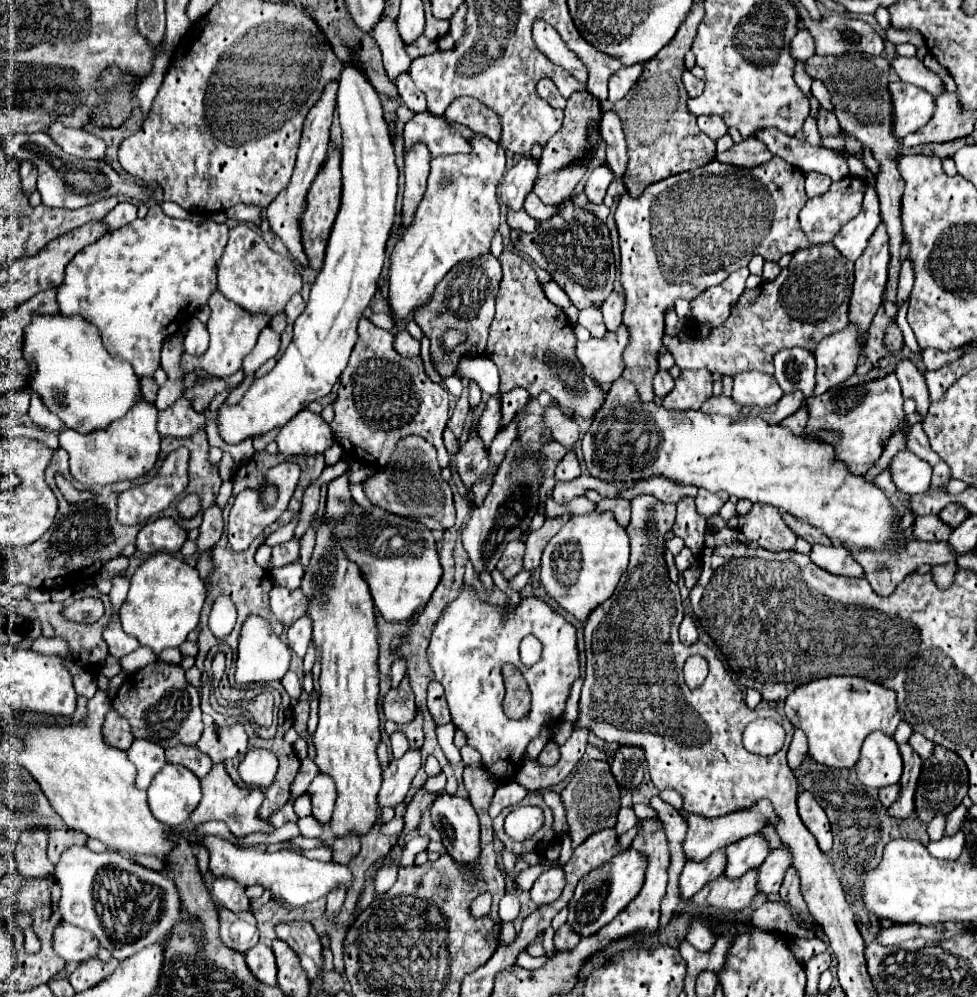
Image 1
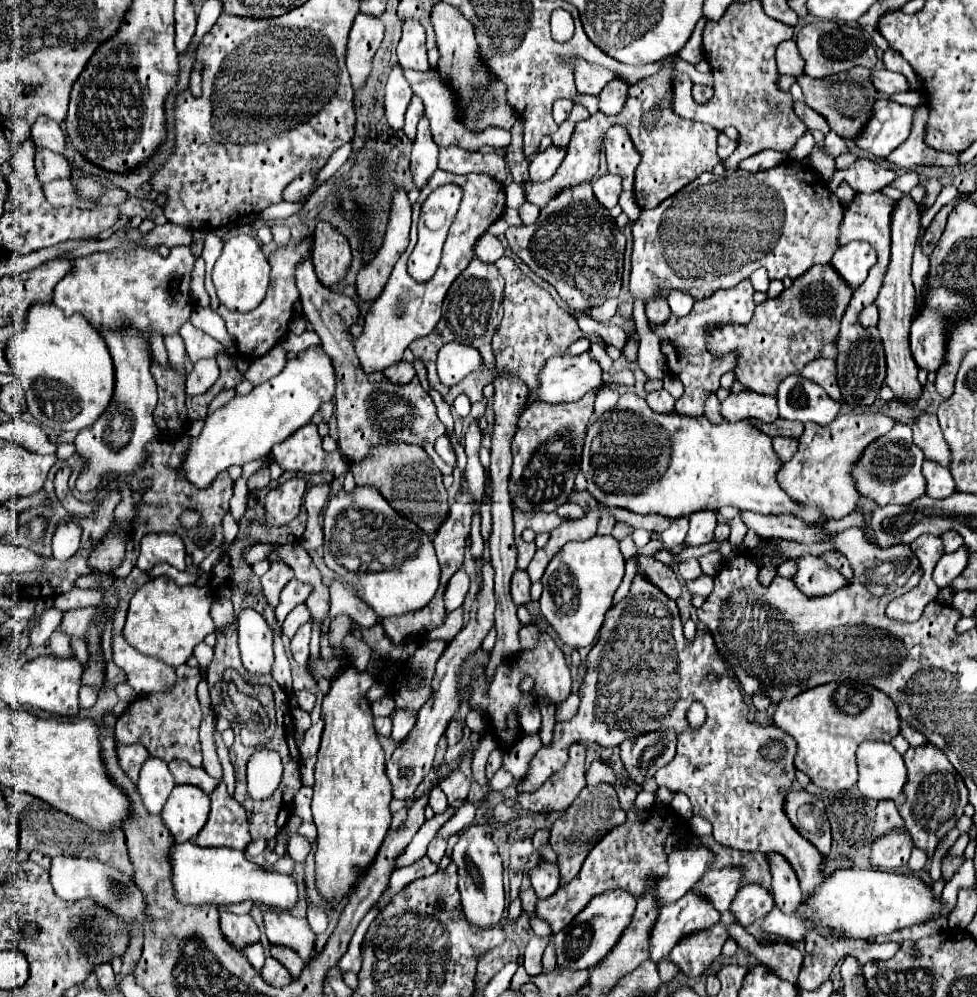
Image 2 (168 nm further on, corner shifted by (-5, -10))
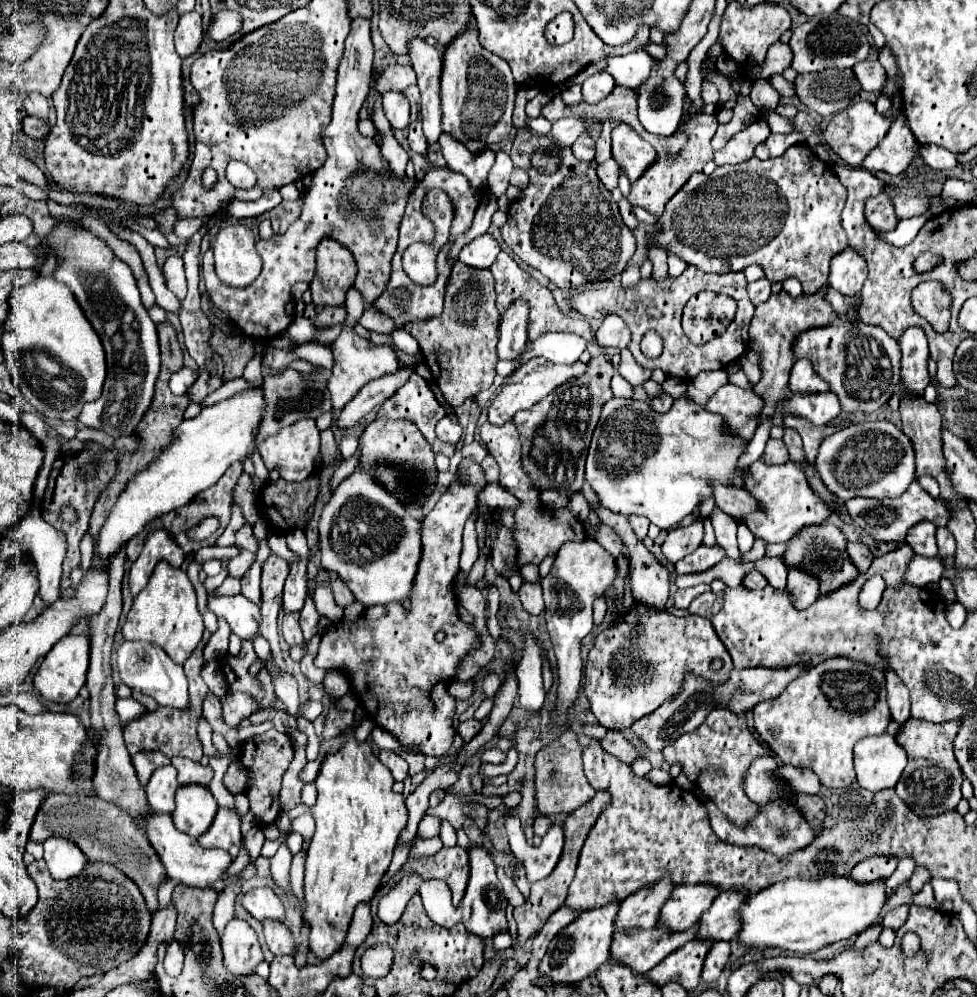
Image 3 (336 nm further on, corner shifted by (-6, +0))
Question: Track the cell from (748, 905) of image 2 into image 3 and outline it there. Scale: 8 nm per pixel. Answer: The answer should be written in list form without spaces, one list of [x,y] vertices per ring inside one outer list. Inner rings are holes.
[[[720,892],[712,908],[700,916],[698,938],[734,940],[738,936],[738,908],[746,904],[746,892]]]

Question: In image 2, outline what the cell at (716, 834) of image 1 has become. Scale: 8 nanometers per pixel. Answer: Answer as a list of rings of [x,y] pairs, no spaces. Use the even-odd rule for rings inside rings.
[[[703,846],[677,850],[677,852],[669,854],[667,878],[659,880],[659,884],[657,884],[659,906],[667,906],[667,904],[683,898],[693,888],[697,878],[701,878],[701,874],[705,874],[711,860],[713,860],[713,854],[709,850],[705,850]]]

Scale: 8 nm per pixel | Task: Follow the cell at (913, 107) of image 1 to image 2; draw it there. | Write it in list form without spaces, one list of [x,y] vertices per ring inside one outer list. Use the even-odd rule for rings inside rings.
[[[879,98],[861,134],[855,136],[855,144],[875,158],[885,158],[909,136],[911,116],[911,106],[899,106],[887,98]]]

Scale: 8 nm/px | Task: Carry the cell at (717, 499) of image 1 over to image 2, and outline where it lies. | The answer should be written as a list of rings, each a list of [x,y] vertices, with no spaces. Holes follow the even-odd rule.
[[[703,510],[701,514],[691,514],[691,526],[683,546],[701,546],[713,540],[713,530],[717,526],[715,512]]]

